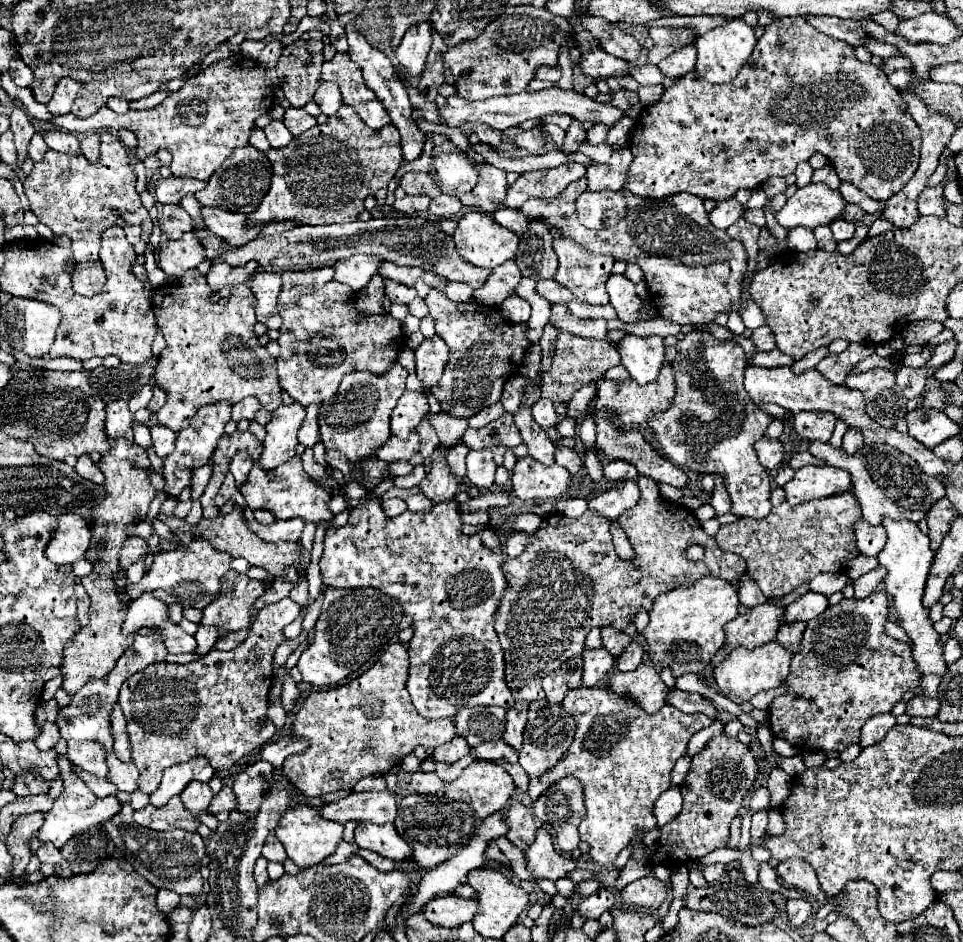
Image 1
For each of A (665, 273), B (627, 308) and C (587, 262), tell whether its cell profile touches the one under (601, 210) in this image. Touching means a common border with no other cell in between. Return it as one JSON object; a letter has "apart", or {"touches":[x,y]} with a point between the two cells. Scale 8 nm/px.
{"A":{"touches":[604,227]},"B":"apart","C":"apart"}

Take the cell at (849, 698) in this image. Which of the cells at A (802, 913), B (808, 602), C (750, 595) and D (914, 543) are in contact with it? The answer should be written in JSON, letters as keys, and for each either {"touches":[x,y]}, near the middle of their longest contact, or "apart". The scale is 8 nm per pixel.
{"A":"apart","B":{"touches":[819,614]},"C":"apart","D":{"touches":[914,660]}}

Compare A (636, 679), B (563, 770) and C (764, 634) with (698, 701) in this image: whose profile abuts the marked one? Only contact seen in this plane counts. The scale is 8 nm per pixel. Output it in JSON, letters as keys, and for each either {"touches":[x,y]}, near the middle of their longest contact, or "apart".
{"A":{"touches":[668,695]},"B":{"touches":[690,713]},"C":"apart"}

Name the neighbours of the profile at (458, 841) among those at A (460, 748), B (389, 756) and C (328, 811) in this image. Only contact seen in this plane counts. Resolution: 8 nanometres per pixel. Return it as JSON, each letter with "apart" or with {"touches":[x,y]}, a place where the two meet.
{"A":"apart","B":"apart","C":{"touches":[395,810]}}

